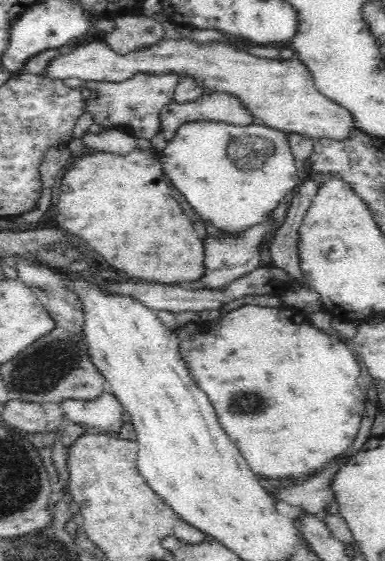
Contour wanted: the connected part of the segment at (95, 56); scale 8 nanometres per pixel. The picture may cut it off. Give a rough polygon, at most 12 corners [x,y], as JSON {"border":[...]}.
{"border":[[166,38],[118,55],[104,42],[42,75],[124,81],[191,75],[242,100],[257,123],[346,141],[349,109],[298,59]]}

